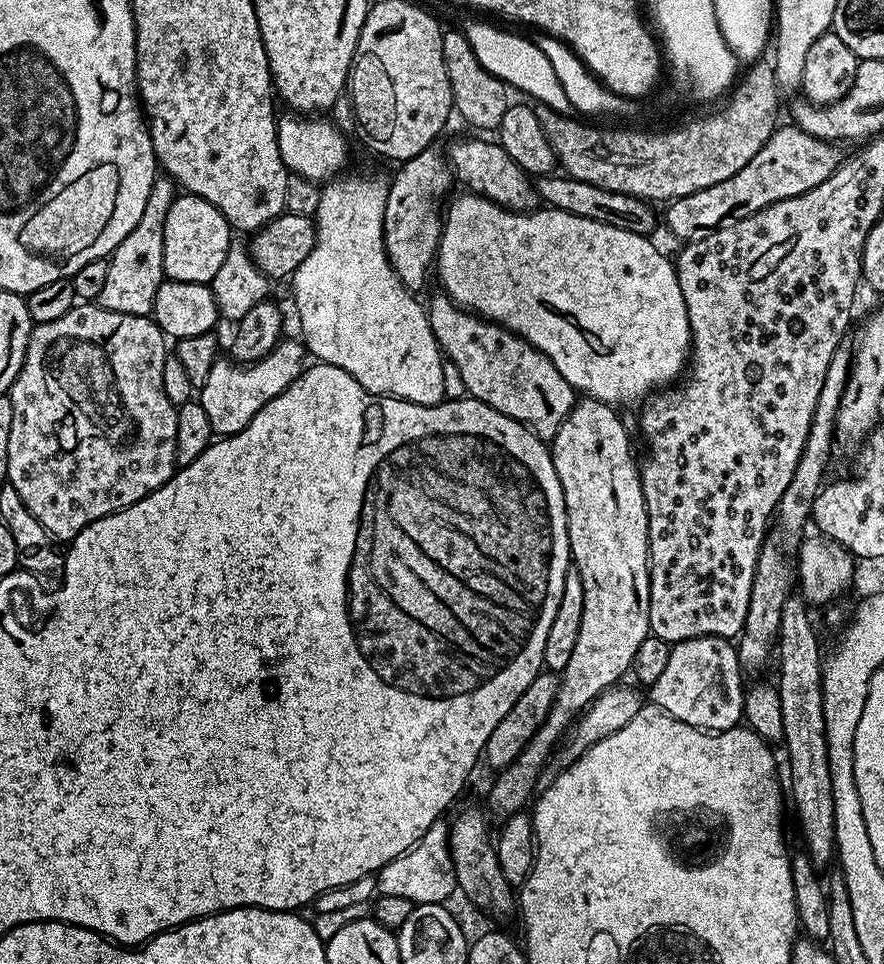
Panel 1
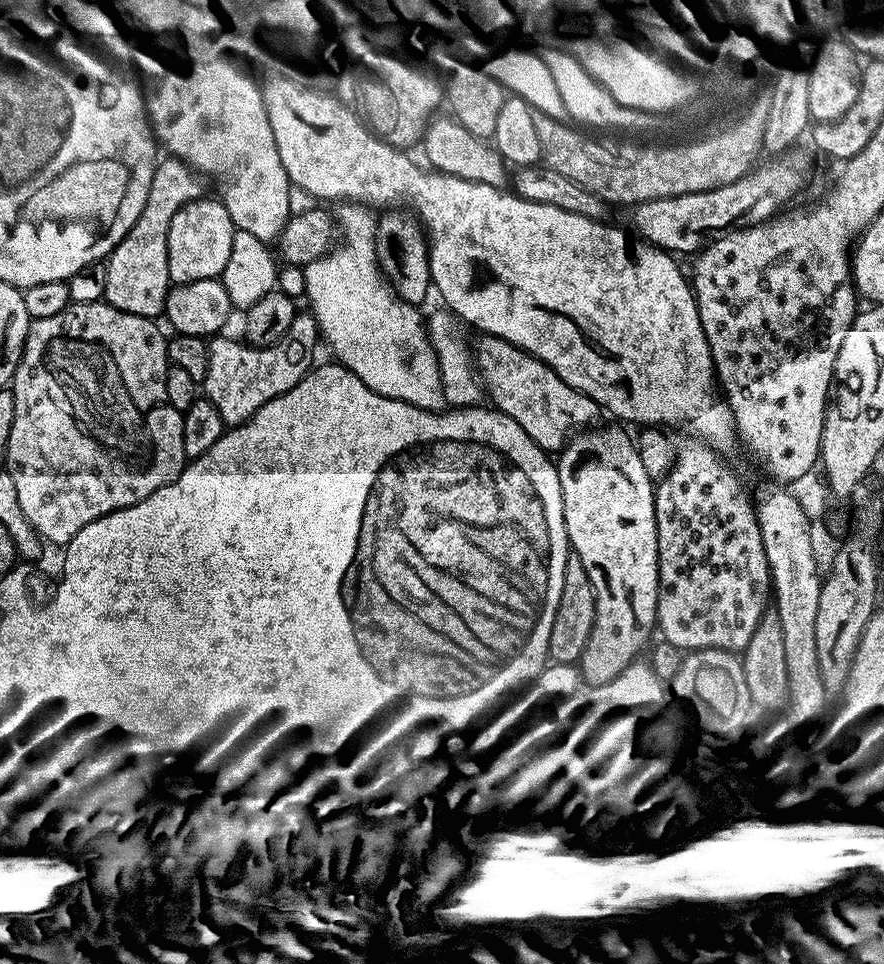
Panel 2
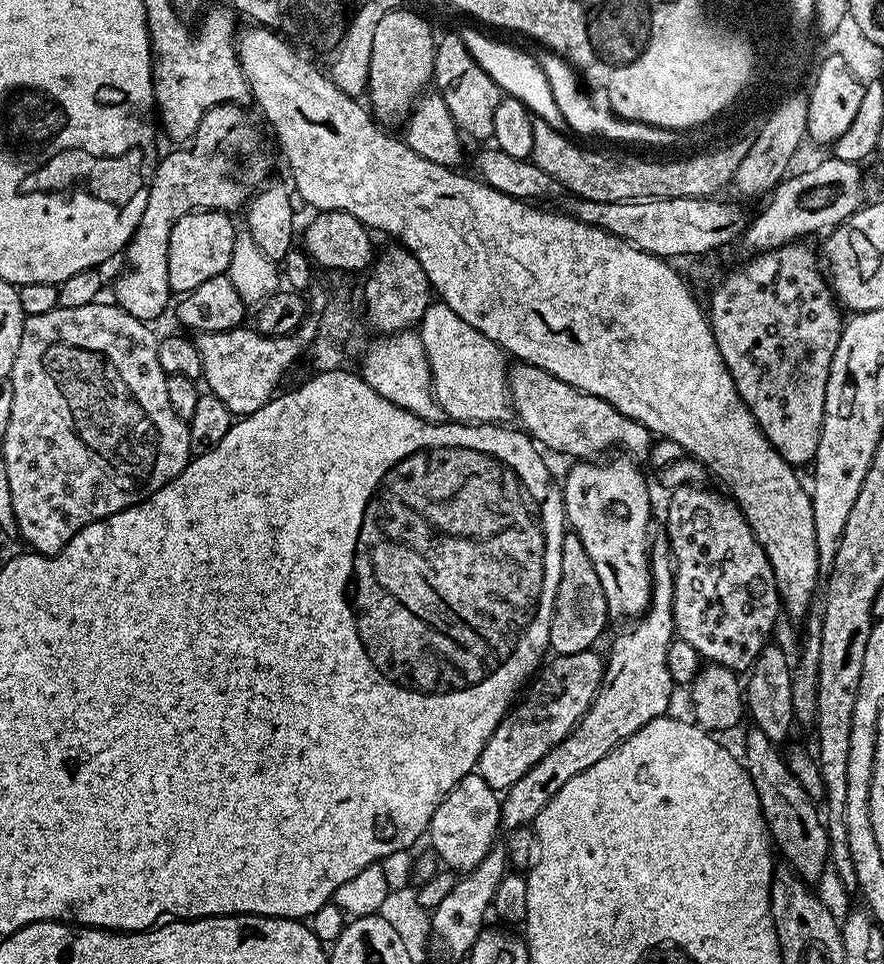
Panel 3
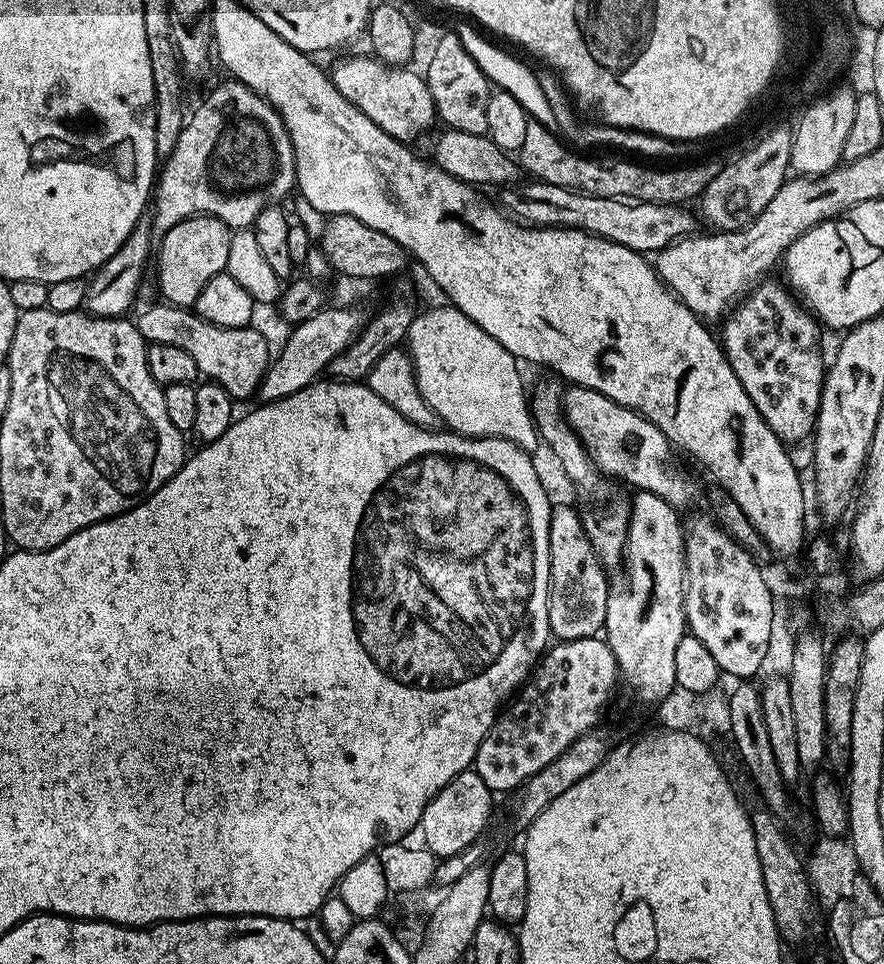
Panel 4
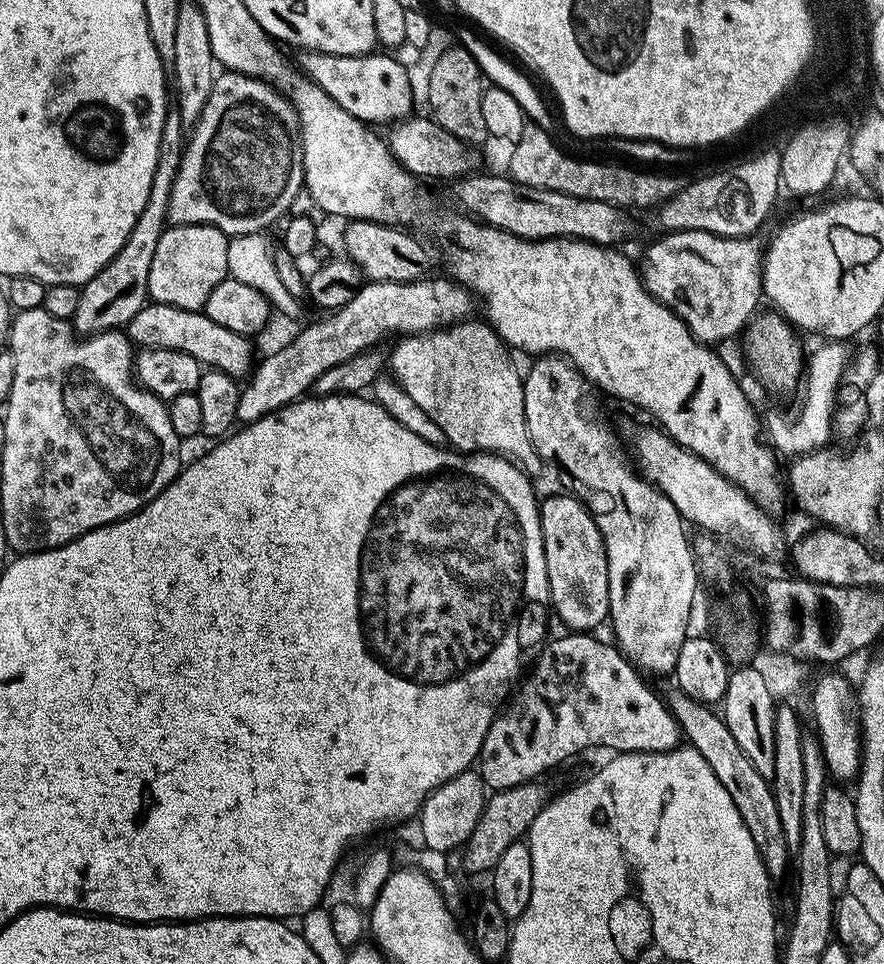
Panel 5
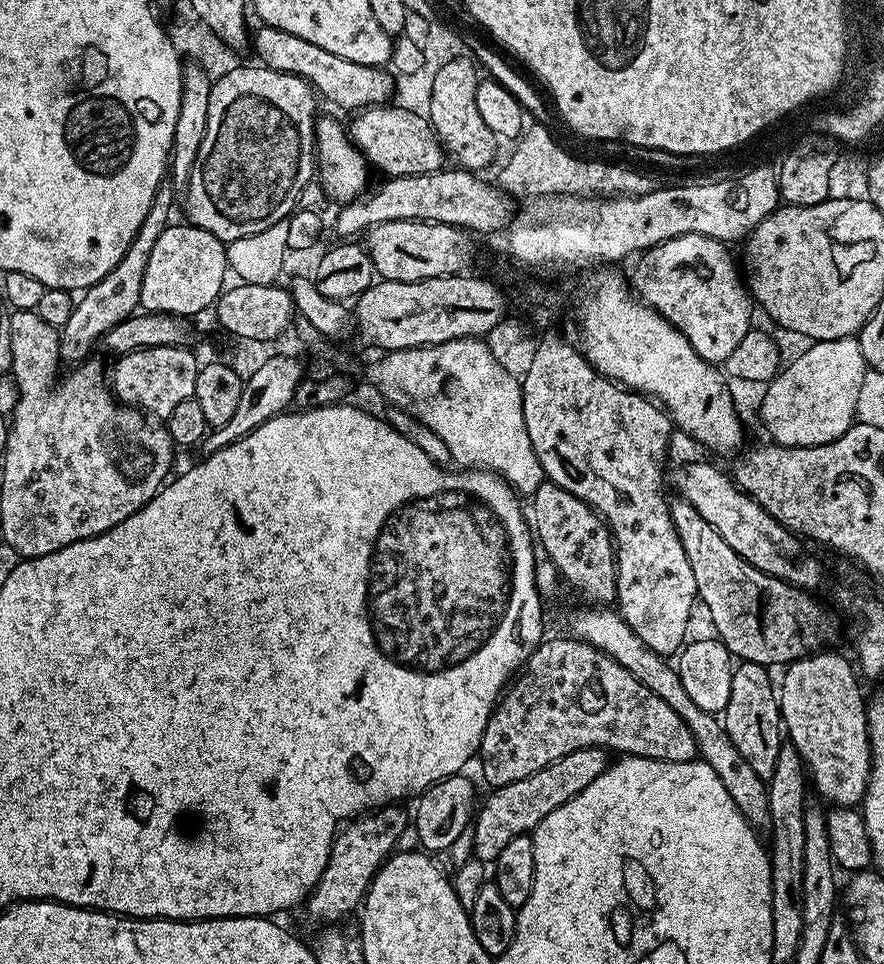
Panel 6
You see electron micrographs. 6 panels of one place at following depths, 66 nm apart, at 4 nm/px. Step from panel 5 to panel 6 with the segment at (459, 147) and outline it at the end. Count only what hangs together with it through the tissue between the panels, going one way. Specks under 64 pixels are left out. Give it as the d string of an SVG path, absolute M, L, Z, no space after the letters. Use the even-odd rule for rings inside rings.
M397 106L366 108L350 124L350 135L365 157L385 173L385 177L417 176L438 172L446 164L446 149L426 117L418 117Z

